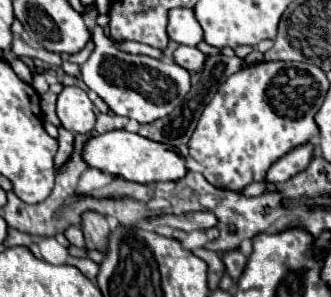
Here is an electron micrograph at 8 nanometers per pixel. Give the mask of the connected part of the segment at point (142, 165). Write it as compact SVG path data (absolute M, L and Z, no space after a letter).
M116 129L102 133L98 137L88 139L84 145L84 159L90 167L120 175L128 181L136 183L158 183L158 181L178 181L186 175L186 159L180 155L176 147L166 143L152 141L138 133L130 133L126 129Z

